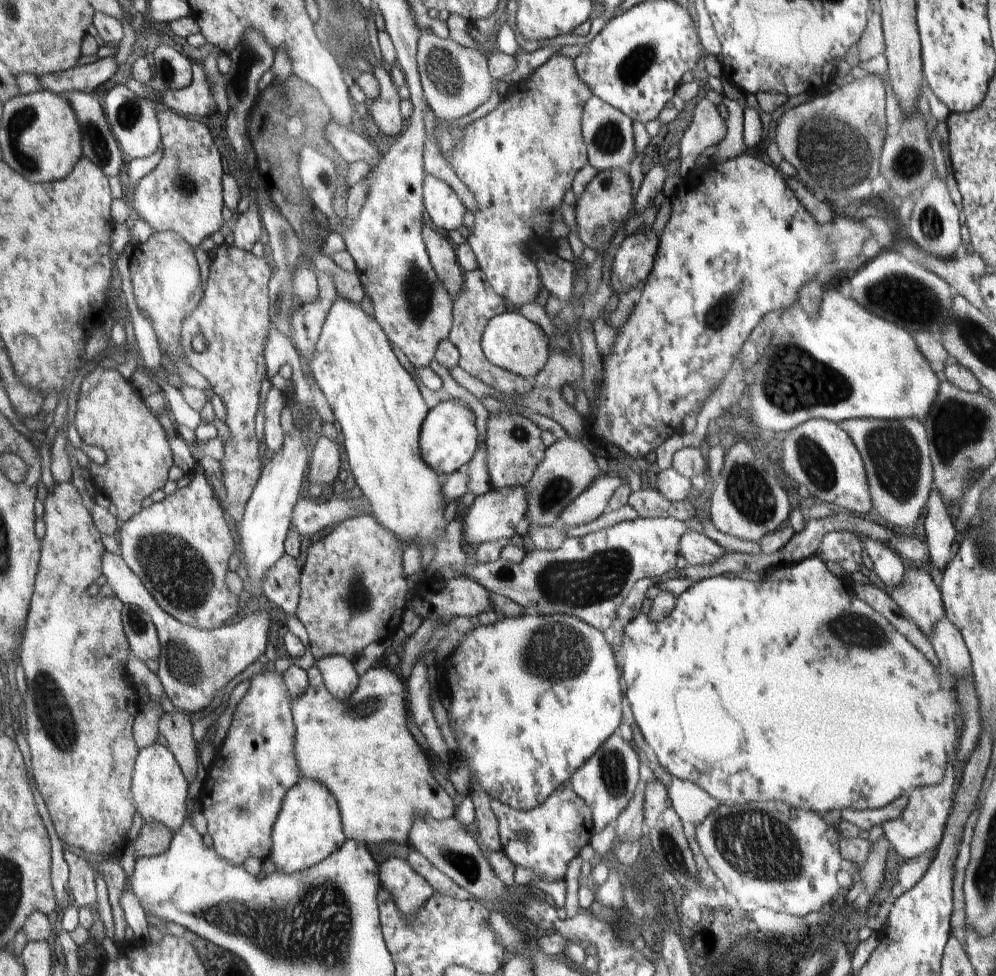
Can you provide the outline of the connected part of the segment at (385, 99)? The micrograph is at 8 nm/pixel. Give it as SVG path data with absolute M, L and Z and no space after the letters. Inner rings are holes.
M383 66L370 69L378 81L379 93L370 104L369 116L384 134L394 137L402 132L402 124L404 124L404 118L399 109L401 100L398 96L398 87Z

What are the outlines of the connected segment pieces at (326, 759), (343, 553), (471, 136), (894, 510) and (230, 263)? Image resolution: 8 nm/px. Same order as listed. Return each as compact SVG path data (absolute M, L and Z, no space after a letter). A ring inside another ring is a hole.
M386 663L375 664L369 668L364 674L359 676L358 686L356 690L349 696L347 701L338 700L332 696L325 687L322 675L318 667L314 665L308 670L307 677L309 678L308 688L295 699L291 699L291 713L293 714L293 723L295 726L294 752L297 758L297 767L299 768L301 777L308 777L320 781L330 792L335 796L339 811L341 812L341 821L345 838L352 841L358 841L366 846L371 844L380 844L380 842L396 842L399 845L406 845L409 842L409 832L412 828L415 817L432 817L434 820L449 819L454 816L457 799L449 796L444 790L430 770L433 766L430 758L424 753L424 749L420 747L414 740L414 737L408 731L406 722L409 714L407 713L407 688L403 680L394 673L394 668L391 668Z
M370 514L336 523L325 531L320 540L310 545L306 562L301 568L299 603L295 615L308 633L310 652L316 660L342 655L354 663L368 644L382 642L399 629L408 603L407 576L402 570L405 547L397 536L382 529Z
M564 55L554 56L537 68L530 78L510 85L497 108L466 126L461 142L446 159L477 202L475 224L468 228L467 243L490 286L511 309L518 310L524 304L536 302L541 280L531 259L530 246L536 241L546 250L556 248L558 240L551 237L548 231L555 220L563 219L560 212L563 196L566 190L571 190L576 173L589 162L581 120L583 106L592 95L577 75L573 59Z
M905 418L893 421L853 419L836 424L851 436L864 461L873 508L895 529L911 532L933 488L933 464L924 423Z
M222 243L218 245L211 259L207 280L204 282L203 295L196 310L182 321L181 343L186 355L186 362L194 370L198 370L212 387L214 394L219 396L226 407L226 426L228 426L232 440L223 445L224 458L221 460L223 468L223 483L226 489L225 497L220 500L222 508L232 516L238 524L243 517L245 504L252 496L255 484L259 479L261 468L265 462L262 458L263 445L258 443L254 433L254 419L258 407L260 383L266 376L264 358L265 342L271 322L269 321L269 280L271 268L264 257L257 257L253 253L240 250L236 245ZM204 336L207 342L206 350L197 353L192 349L192 338Z

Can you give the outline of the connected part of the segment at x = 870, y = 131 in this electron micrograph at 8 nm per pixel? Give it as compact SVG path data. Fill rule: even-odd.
M869 74L864 79L854 79L842 88L816 96L807 103L786 108L779 117L774 139L778 150L784 160L796 168L798 180L815 196L841 209L846 203L866 200L872 194L871 184L880 174L879 158L887 133L885 98L885 88L880 76Z

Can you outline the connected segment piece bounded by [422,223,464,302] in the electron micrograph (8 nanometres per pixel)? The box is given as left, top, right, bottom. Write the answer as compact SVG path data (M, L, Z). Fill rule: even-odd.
M425 223L422 236L430 262L454 302L461 293L464 280L463 270L455 255L455 245Z

